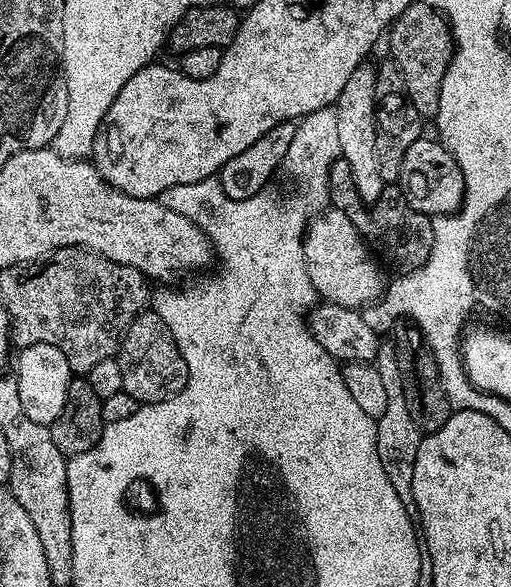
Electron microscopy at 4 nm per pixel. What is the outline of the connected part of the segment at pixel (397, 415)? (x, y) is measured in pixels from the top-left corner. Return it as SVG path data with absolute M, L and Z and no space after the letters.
M382 343L375 364L379 375L383 375L383 387L387 390L387 411L383 411L383 415L376 418L379 459L383 463L383 471L387 471L387 479L391 479L391 487L395 487L395 495L399 495L405 509L413 511L415 491L411 491L411 475L415 471L415 455L419 451L423 434L415 419L411 419L411 411L407 411L403 375L399 375L399 359L392 343Z

